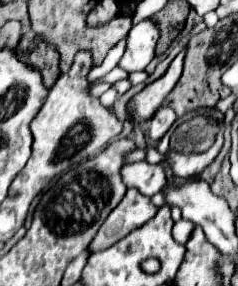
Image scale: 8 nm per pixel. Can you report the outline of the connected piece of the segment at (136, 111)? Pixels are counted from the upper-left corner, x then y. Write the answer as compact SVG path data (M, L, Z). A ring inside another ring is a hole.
M185 48L173 58L173 62L169 64L167 72L161 78L147 84L141 92L137 92L129 100L127 114L129 114L129 122L133 124L133 128L151 120L151 116L163 106L167 94L175 88L175 82L179 82L179 74L183 72L183 54L185 54Z

